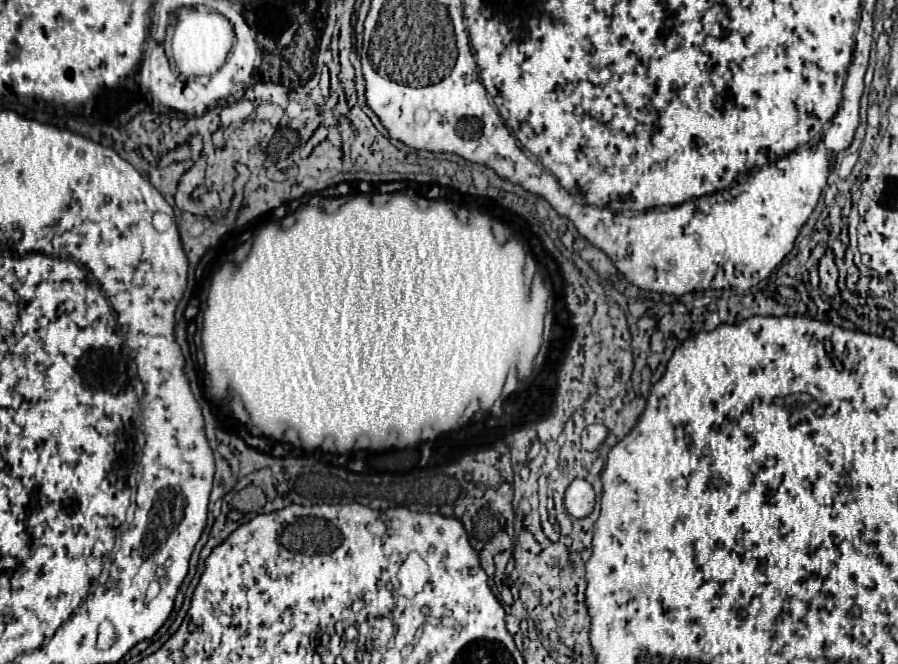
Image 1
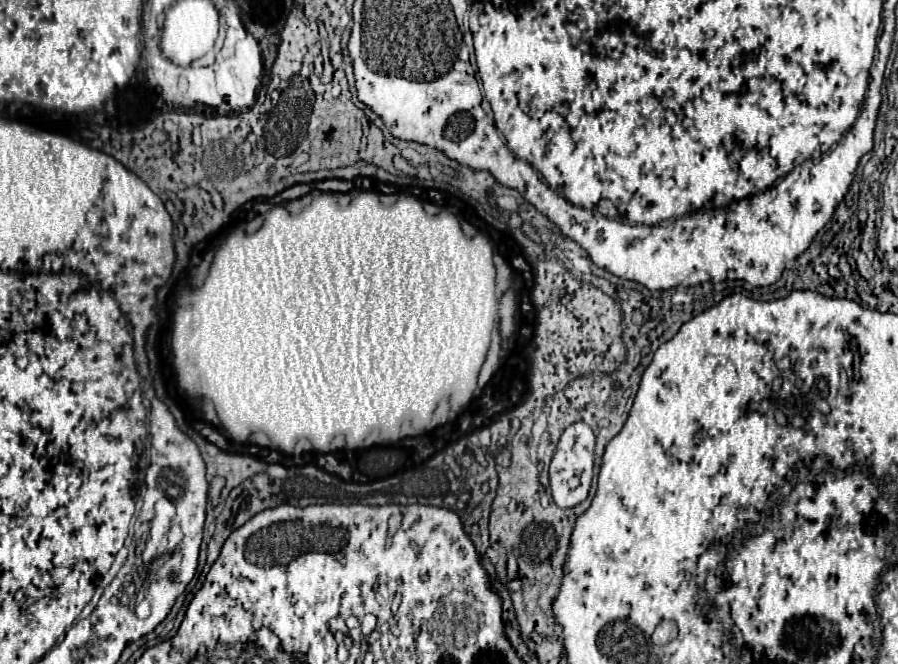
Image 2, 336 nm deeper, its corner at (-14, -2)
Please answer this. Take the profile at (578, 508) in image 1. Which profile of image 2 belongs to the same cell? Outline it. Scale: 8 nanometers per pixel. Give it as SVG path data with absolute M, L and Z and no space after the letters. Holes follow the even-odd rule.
M583 421L569 425L559 443L557 443L557 451L555 457L549 465L549 479L551 479L551 493L553 493L553 501L563 507L575 507L579 503L583 503L589 495L591 489L591 479L593 479L593 449L595 449L595 435L591 431L591 427Z

